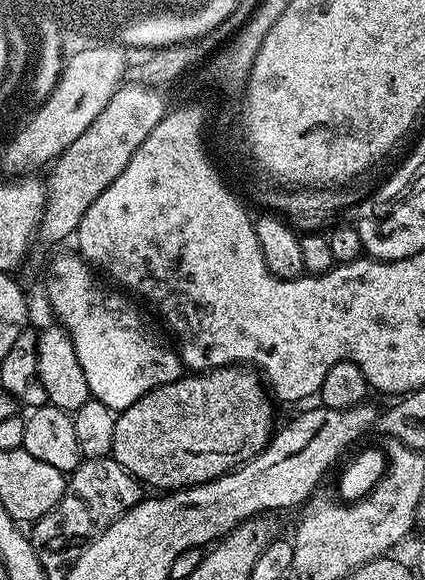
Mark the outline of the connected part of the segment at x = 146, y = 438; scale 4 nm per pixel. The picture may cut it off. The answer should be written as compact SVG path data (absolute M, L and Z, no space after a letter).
M247 364L189 373L146 392L146 396L130 404L130 408L117 413L111 457L145 487L153 486L156 492L171 492L209 482L238 469L266 449L274 433L271 401L265 379Z

